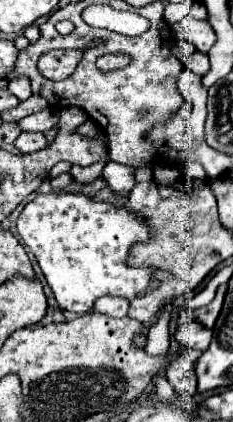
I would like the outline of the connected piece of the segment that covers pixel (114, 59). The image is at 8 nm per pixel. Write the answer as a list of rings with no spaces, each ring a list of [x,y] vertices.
[[[105,54],[97,60],[97,68],[101,72],[107,72],[107,70],[117,70],[117,68],[125,68],[129,64],[129,56],[125,54]]]

